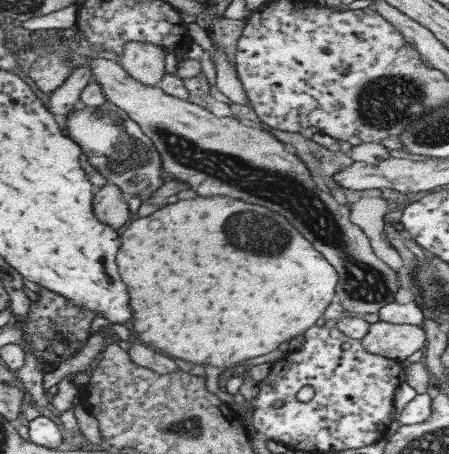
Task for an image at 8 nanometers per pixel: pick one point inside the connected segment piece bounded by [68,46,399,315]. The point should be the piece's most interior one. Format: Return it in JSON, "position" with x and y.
{"position":[218,156]}

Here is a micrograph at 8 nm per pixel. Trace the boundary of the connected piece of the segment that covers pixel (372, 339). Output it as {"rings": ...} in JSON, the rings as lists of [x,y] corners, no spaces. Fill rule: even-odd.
{"rings":[[[376,321],[370,324],[361,342],[367,353],[379,355],[391,361],[403,362],[425,344],[421,327],[411,324],[389,324]]]}

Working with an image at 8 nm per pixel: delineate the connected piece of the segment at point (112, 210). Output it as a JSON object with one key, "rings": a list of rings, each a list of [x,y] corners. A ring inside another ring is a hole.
{"rings":[[[107,183],[97,189],[95,196],[95,212],[99,212],[99,220],[107,220],[113,228],[127,228],[131,224],[131,204],[127,204],[127,196],[116,184]]]}

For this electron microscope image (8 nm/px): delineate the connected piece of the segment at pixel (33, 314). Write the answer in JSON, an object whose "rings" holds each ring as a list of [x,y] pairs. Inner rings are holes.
{"rings":[[[41,287],[37,294],[38,299],[32,302],[29,318],[25,320],[23,329],[25,333],[29,333],[27,337],[31,340],[35,357],[49,364],[53,370],[61,366],[60,362],[77,356],[83,350],[83,346],[87,344],[87,339],[90,337],[89,331],[96,327],[99,320],[95,311],[83,308],[54,290]]]}

